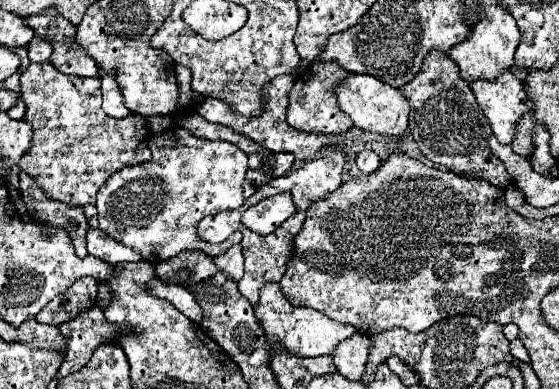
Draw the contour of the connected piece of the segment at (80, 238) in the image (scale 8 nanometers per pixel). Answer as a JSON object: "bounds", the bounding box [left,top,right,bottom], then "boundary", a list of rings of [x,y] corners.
{"bounds":[19,172,97,258],"boundary":[[[19,172],[19,192],[27,204],[31,218],[35,218],[37,222],[65,228],[73,238],[77,256],[80,258],[87,256],[87,228],[89,226],[97,228],[97,208],[93,204],[85,206],[85,214],[83,214],[83,206],[65,206],[63,202],[49,198],[41,190],[41,186],[37,186],[37,180],[25,172]]]}

